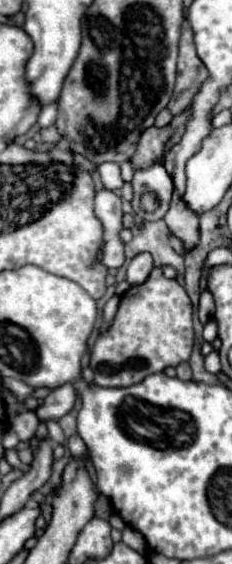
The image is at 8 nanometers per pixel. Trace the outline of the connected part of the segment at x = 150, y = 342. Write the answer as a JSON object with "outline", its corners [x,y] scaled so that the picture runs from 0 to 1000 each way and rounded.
{"outline":[[[664,477],[612,505],[534,520],[483,580],[405,608],[388,654],[440,686],[560,686],[655,661],[810,640],[828,608],[828,537],[802,512],[759,495],[716,495],[698,477]]]}

